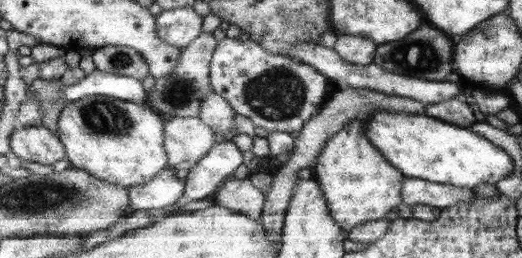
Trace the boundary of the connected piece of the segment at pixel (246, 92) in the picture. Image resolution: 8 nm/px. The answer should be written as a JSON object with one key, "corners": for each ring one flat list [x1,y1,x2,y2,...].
{"corners":[[225,37,218,41,212,53,209,73,214,92,224,97,236,113,246,116,256,127,264,128,268,132,297,134,313,117,315,110,312,108,320,106,328,99,325,94,329,80,313,66,291,57,270,54,263,46,260,46,260,43,252,39,242,41,239,37,235,39]]}

